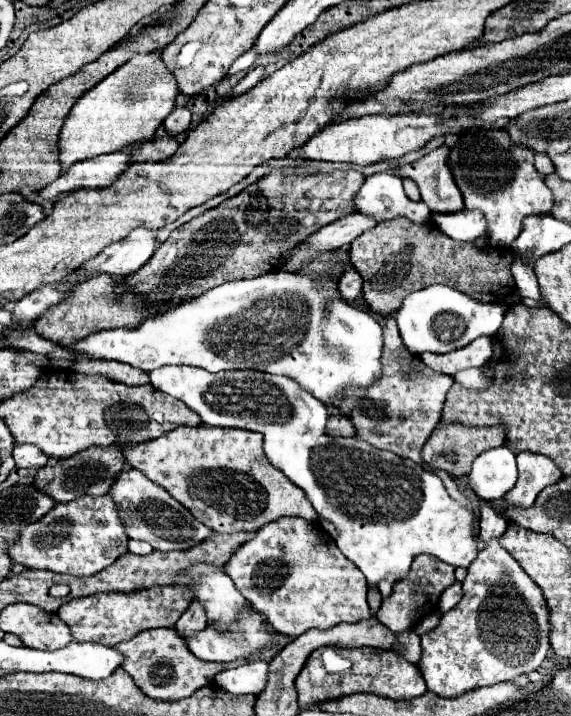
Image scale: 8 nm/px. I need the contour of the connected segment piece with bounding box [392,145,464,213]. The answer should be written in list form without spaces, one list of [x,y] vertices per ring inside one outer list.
[[[442,145],[414,163],[392,167],[392,173],[400,175],[402,179],[412,179],[418,185],[422,201],[432,213],[452,213],[464,209],[462,195],[446,165],[446,157],[448,147]]]

